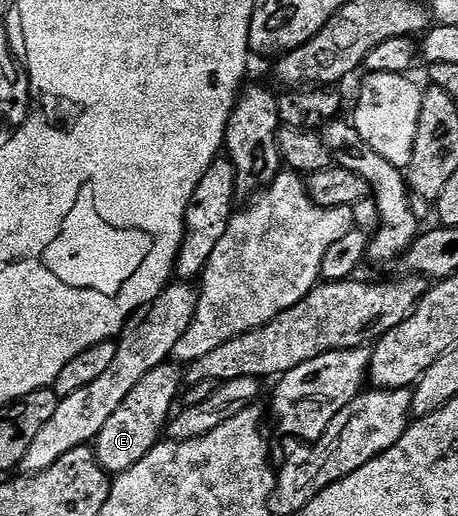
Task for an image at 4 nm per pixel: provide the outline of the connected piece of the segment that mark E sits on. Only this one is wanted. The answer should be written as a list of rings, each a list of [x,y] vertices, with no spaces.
[[[168,362],[149,370],[149,374],[145,374],[145,378],[141,378],[141,382],[133,386],[129,398],[125,398],[125,402],[117,406],[109,422],[101,426],[98,436],[93,441],[94,450],[98,453],[99,461],[108,474],[128,472],[133,466],[137,466],[137,462],[141,462],[141,458],[145,458],[145,454],[149,454],[154,444],[160,443],[176,407],[175,399],[178,396],[180,399],[181,396],[179,383],[182,385],[184,380],[185,376],[180,365]]]

